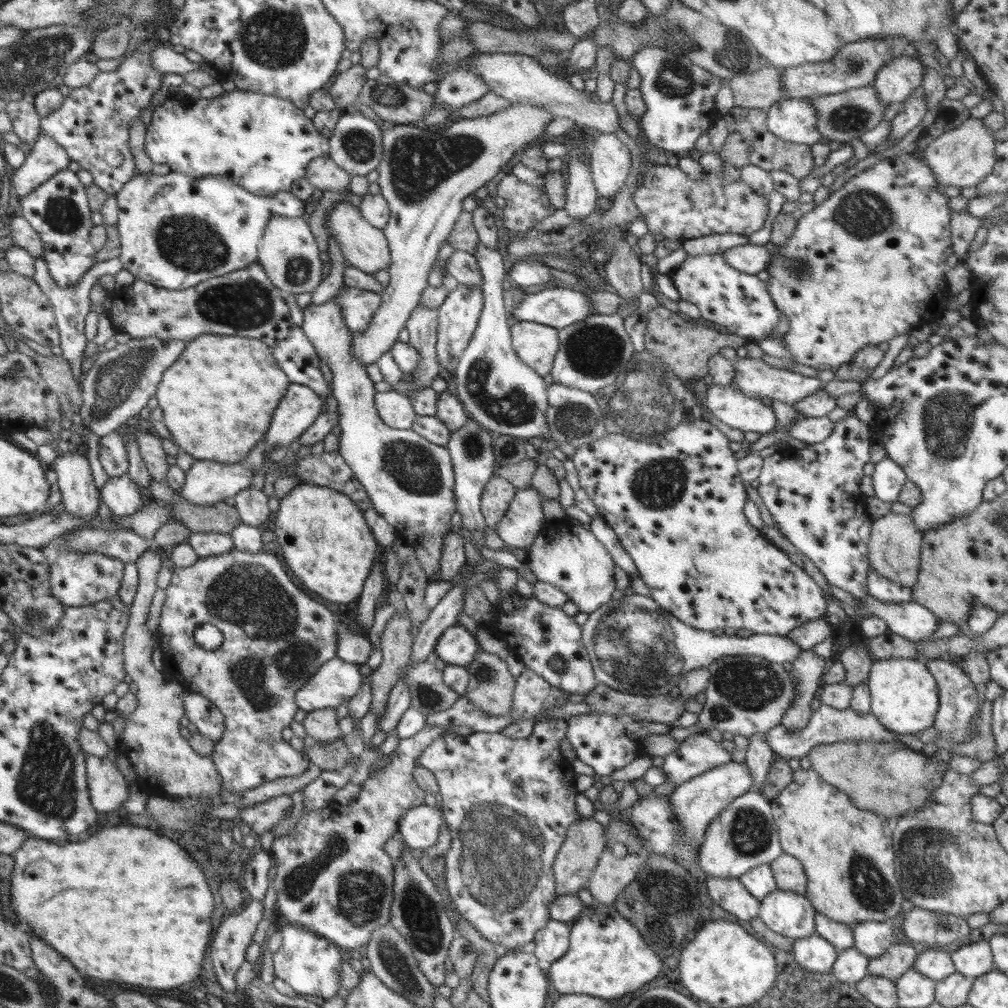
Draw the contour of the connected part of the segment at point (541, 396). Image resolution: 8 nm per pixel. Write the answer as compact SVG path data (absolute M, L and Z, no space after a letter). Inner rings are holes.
M479 243L473 252L483 283L483 309L468 346L463 350L454 370L456 397L464 405L465 413L493 436L508 435L524 439L552 441L551 427L545 419L548 408L547 387L543 377L518 358L511 343L509 312L503 299L502 282L506 276L500 253Z

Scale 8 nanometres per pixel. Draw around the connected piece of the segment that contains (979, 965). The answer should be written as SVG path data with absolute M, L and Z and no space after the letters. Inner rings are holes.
M984 939L962 945L949 955L955 969L967 977L976 978L996 969L989 942Z

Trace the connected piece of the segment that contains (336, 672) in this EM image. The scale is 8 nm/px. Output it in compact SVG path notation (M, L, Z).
M337 657L324 662L295 694L295 703L306 713L322 708L337 709L359 691L364 680L359 667Z

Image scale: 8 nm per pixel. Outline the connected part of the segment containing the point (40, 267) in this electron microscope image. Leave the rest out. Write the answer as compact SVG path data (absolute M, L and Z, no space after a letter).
M35 258L34 266L34 282L43 290L43 293L49 298L53 306L53 313L60 335L59 346L62 349L62 356L71 364L72 375L74 375L74 379L78 380L79 383L83 377L80 364L86 358L84 348L86 348L88 342L86 335L84 335L84 319L88 312L90 312L91 300L89 292L101 276L105 274L115 275L117 272L120 272L123 268L121 260L119 258L111 258L110 260L103 260L94 264L74 286L68 288L60 288L60 286L55 285L56 282L50 276L47 262L43 258Z

